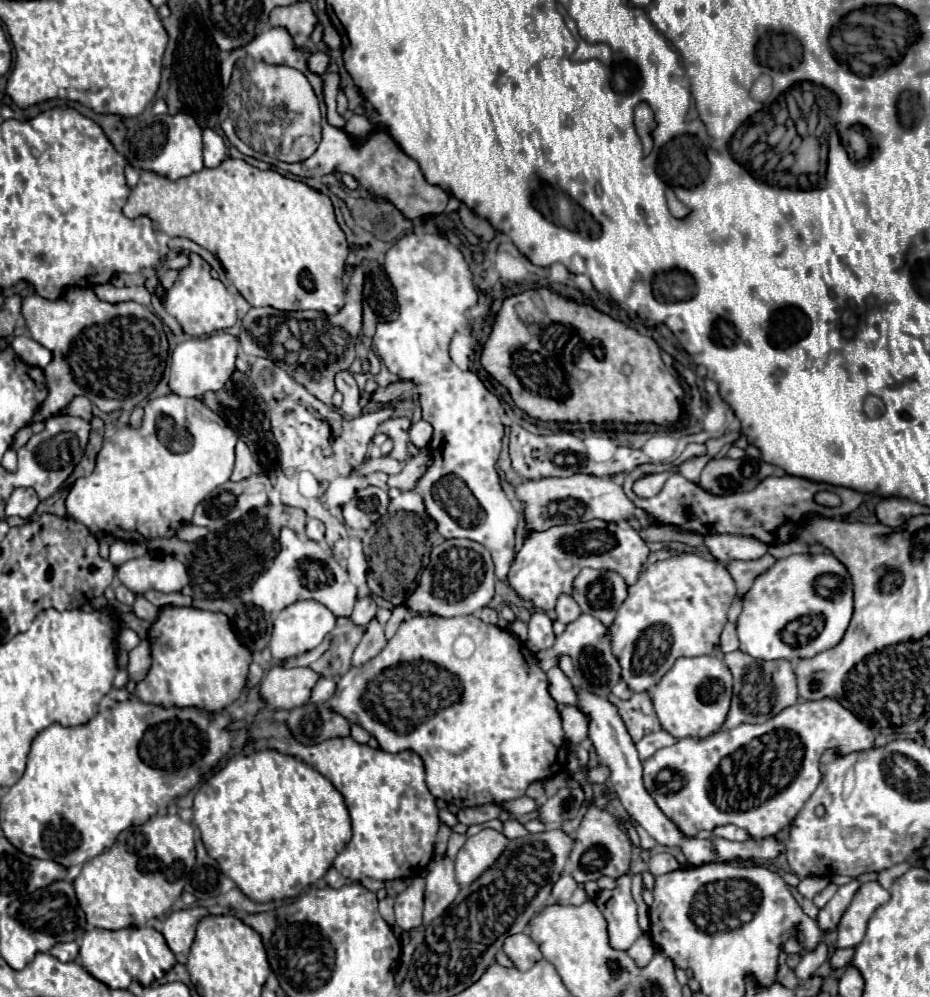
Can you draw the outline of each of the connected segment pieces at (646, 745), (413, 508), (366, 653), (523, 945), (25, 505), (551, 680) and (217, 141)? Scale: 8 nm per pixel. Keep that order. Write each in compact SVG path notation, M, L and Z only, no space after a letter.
M658 730L658 732L652 732L652 734L644 736L644 738L636 744L636 750L638 750L640 760L646 760L646 758L650 758L656 750L660 750L660 748L664 748L664 746L670 746L672 742L674 742L674 738L672 738L668 732Z
M414 490L410 492L402 492L398 498L394 498L390 502L390 508L388 508L388 514L396 514L396 512L412 512L416 514L416 518L420 518L422 522L430 524L426 512L424 512L424 502L422 502L422 496Z
M372 618L368 628L366 628L366 634L364 634L362 642L358 644L358 648L352 656L352 666L360 666L360 664L372 660L384 646L386 646L384 628L380 626L380 622L376 618Z
M528 934L508 936L508 940L504 940L502 952L512 960L512 964L518 970L528 970L542 958L538 944L532 942L532 938Z
M16 488L6 502L6 516L22 516L30 518L36 512L38 496L32 488Z
M558 664L548 670L548 684L550 684L550 694L558 704L564 704L564 706L576 704L576 700L578 700L576 690L574 690L570 678L558 668Z
M204 130L204 166L216 168L226 158L226 144L216 130Z

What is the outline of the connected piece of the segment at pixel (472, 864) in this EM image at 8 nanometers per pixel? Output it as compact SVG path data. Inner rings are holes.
M484 828L478 834L468 836L456 856L456 882L460 886L472 884L472 880L480 878L498 860L506 846L508 838L492 828Z

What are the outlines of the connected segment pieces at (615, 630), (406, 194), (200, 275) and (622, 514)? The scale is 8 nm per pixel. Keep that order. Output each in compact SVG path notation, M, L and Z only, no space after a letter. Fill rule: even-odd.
M676 554L676 556L666 558L666 560L648 564L648 566L640 572L636 584L628 586L628 598L626 598L624 604L620 606L620 612L616 614L616 620L612 622L612 626L608 626L608 636L610 636L610 640L612 640L612 654L618 658L618 664L620 664L620 668L622 668L622 680L628 684L628 688L630 688L632 692L648 692L648 690L654 688L654 686L660 682L660 678L674 666L674 660L676 660L676 658L680 658L680 656L712 654L712 650L720 644L720 634L722 634L722 628L724 628L724 624L726 624L726 614L728 614L728 608L730 608L734 596L736 596L734 580L732 580L732 576L728 574L726 566L720 564L720 562L716 562L716 560L704 560L704 558L696 556L696 554Z
M324 116L324 134L322 134L322 142L320 148L308 158L304 160L304 164L280 164L274 162L274 166L278 170L308 178L308 176L322 176L322 174L330 174L334 170L342 172L342 174L352 174L370 194L380 196L390 200L396 208L400 208L404 212L404 216L408 218L424 218L428 214L440 214L446 208L448 202L448 194L434 184L428 184L424 174L420 172L420 166L416 164L416 160L412 160L410 156L406 156L400 146L392 140L390 134L374 130L370 134L370 138L356 146L356 142L342 130L342 128L334 128L326 122Z
M192 252L188 258L190 258L190 264L180 270L180 293L176 291L176 286L172 286L168 290L168 298L164 304L168 314L176 318L176 322L182 326L184 334L196 336L196 338L210 336L218 330L234 326L238 320L234 296L226 290L226 286L220 280L210 276L210 266L206 260L202 260L198 254L192 254Z
M574 474L570 478L542 478L528 480L516 488L516 498L526 504L526 528L530 530L548 530L556 524L574 524L588 522L594 518L606 522L620 522L626 518L644 520L646 512L624 494L622 486L612 482L612 476L590 476L590 474Z

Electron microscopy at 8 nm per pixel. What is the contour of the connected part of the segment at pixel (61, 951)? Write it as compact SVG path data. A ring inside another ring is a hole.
M64 942L64 944L56 944L50 950L52 956L56 956L62 962L72 962L78 958L78 944L76 942Z

